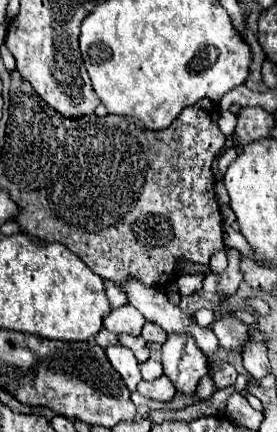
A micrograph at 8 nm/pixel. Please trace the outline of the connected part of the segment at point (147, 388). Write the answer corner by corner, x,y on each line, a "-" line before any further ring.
158,377
156,381
140,381
140,385
136,387
136,391
148,399
154,399
154,401
162,401
162,403
168,403
174,399
176,395
176,387
172,385
172,381
168,381
168,377

